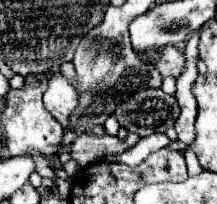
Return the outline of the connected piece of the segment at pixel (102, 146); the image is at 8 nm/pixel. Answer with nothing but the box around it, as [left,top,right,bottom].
[71,134,139,166]

